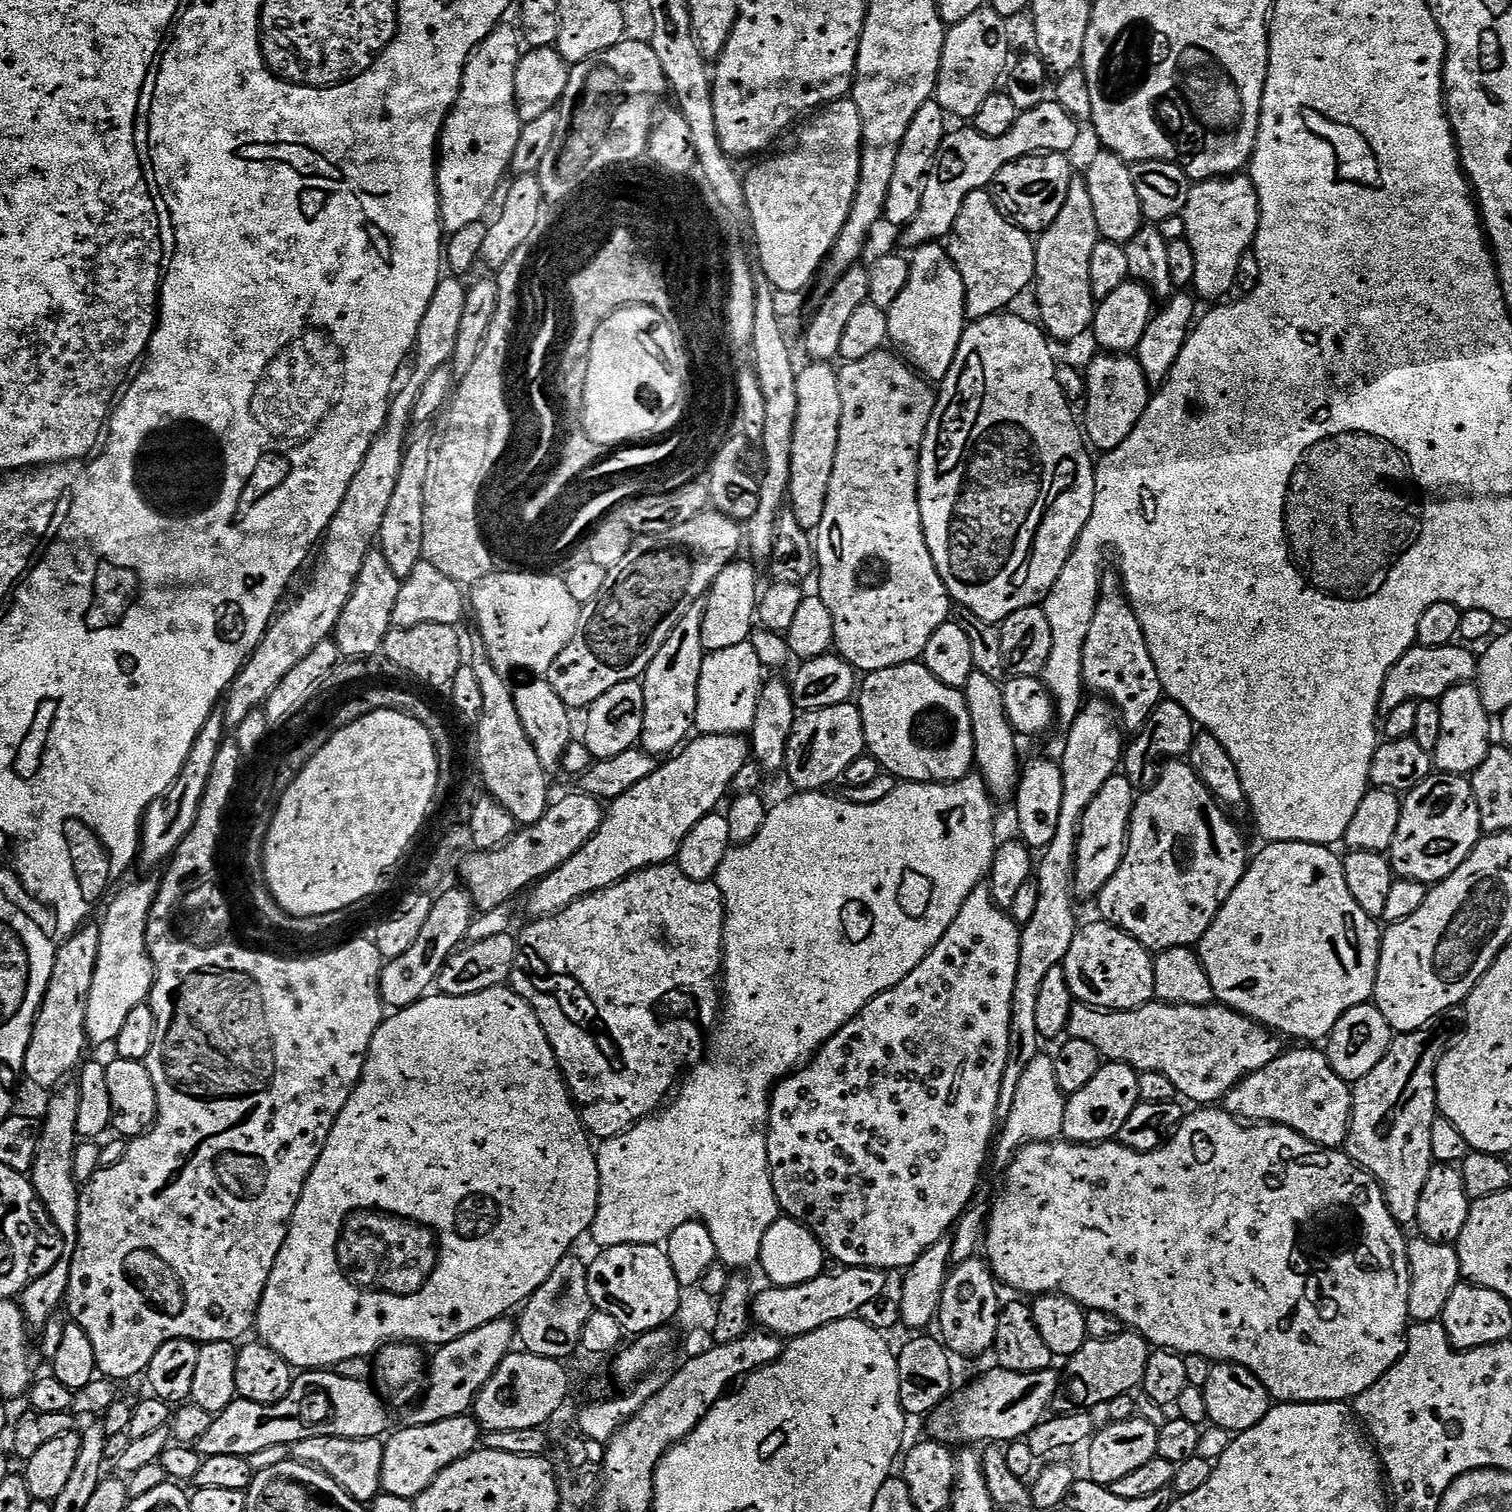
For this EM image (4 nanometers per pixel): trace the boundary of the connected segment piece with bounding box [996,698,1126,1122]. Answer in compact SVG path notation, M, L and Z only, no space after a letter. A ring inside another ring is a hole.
M1092 698L1085 703L1075 720L1071 721L1068 741L1064 744L1064 757L1058 763L1062 770L1062 814L1058 817L1058 834L1054 842L1043 849L1035 879L1040 882L1038 906L1034 909L1034 918L1020 930L1020 953L1018 954L1018 978L1014 978L1014 998L1012 999L1012 1017L1010 1018L1010 1050L1006 1054L1006 1070L1002 1074L1002 1086L998 1098L997 1121L1010 1118L1010 1106L1014 1106L1014 1094L1018 1090L1018 1081L1026 1074L1026 1066L1041 1055L1042 1037L1038 1034L1036 1007L1038 990L1050 970L1061 967L1070 950L1070 942L1078 931L1076 924L1076 903L1074 881L1076 878L1076 837L1080 835L1080 819L1084 817L1086 806L1098 794L1111 776L1117 775L1122 764L1125 741L1120 741L1121 725L1118 713L1109 701Z

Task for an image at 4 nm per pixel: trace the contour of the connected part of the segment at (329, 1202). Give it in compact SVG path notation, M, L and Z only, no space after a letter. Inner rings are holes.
M508 986L482 990L478 994L466 994L465 996L429 994L418 1003L410 1005L409 1008L393 1011L374 1034L372 1045L368 1051L368 1061L364 1063L364 1073L360 1075L360 1083L350 1094L346 1106L342 1106L342 1114L338 1114L328 1135L326 1146L302 1190L300 1201L292 1215L292 1222L288 1225L288 1237L274 1262L274 1270L266 1282L266 1290L262 1294L260 1306L256 1310L255 1335L260 1335L257 1337L269 1348L273 1348L287 1364L292 1365L293 1369L332 1370L335 1369L336 1364L350 1358L375 1357L385 1344L390 1344L393 1341L419 1342L421 1345L432 1344L431 1346L449 1344L454 1342L454 1338L462 1338L462 1334L470 1334L470 1330L478 1330L478 1326L486 1326L486 1322L494 1322L507 1317L511 1308L517 1307L516 1309L519 1309L527 1302L542 1286L542 1282L546 1282L546 1278L550 1278L554 1266L558 1266L558 1262L562 1262L562 1258L569 1255L571 1248L568 1247L583 1232L585 1235L591 1229L592 1219L596 1216L598 1198L600 1197L600 1175L596 1161L597 1149L594 1144L592 1148L591 1142L593 1143L593 1141L590 1139L590 1133L584 1123L580 1121L579 1111L573 1101L572 1093L568 1090L565 1073L560 1073L560 1064L556 1060L559 1060L558 1053L553 1050L552 1044L540 1024L537 1009L523 999L519 992Z

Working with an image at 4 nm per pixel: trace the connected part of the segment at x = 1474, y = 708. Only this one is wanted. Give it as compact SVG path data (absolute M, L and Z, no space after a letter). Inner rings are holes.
M1470 682L1452 687L1439 700L1441 726L1438 742L1433 750L1433 763L1440 772L1469 775L1482 764L1492 747L1490 740L1491 713L1482 702L1479 687Z

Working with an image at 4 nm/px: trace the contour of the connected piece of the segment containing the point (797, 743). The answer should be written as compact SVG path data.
M855 703L801 711L790 730L783 771L788 772L793 789L801 792L828 790L835 780L843 777L846 766L850 766L854 758L865 755L865 752L862 714Z

